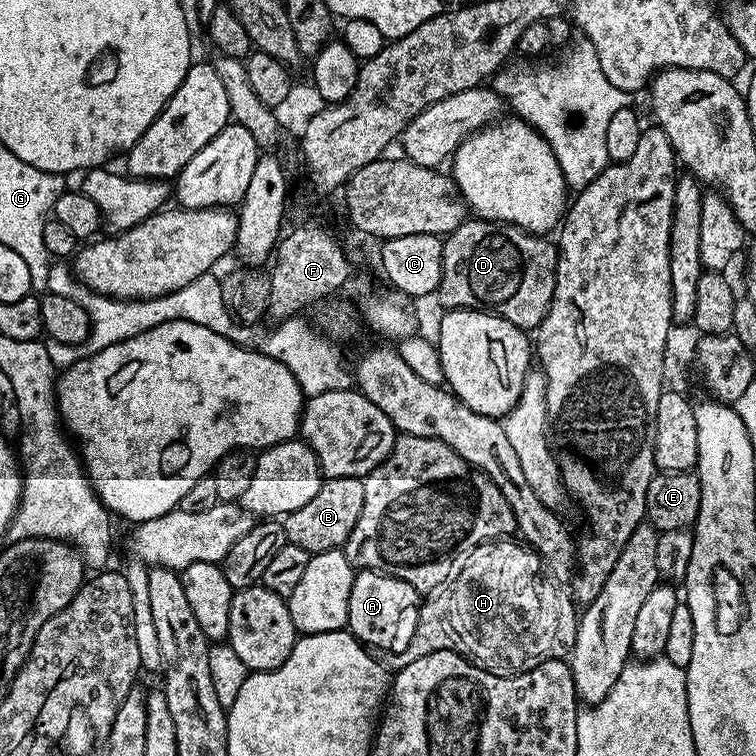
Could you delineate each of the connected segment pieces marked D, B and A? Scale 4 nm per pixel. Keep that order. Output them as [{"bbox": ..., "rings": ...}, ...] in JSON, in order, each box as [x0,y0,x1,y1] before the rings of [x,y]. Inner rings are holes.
[{"bbox":[438,218,557,330],"rings":[[[479,218],[465,219],[463,224],[458,225],[453,232],[443,237],[444,249],[442,250],[442,278],[440,279],[440,287],[438,289],[438,297],[440,296],[441,309],[451,310],[453,308],[471,308],[473,312],[492,312],[495,316],[500,316],[506,322],[510,322],[514,326],[525,330],[535,330],[542,322],[542,318],[546,318],[546,310],[550,306],[550,302],[554,298],[554,282],[556,281],[556,253],[557,245],[552,244],[551,239],[545,238],[540,234],[523,232],[520,228],[516,228],[512,224],[501,224],[495,219],[482,220]]]},{"bbox":[282,478,366,553],"rings":[[[361,478],[325,479],[320,485],[318,494],[302,506],[302,510],[294,510],[283,517],[282,523],[288,543],[302,546],[302,550],[310,553],[329,552],[335,548],[343,549],[350,538],[350,530],[354,530],[354,522],[358,522],[358,514],[362,514],[362,506],[366,502],[366,490]]]},{"bbox":[347,570,422,654],"rings":[[[360,570],[353,575],[350,586],[350,606],[348,607],[347,631],[351,632],[361,644],[369,649],[389,648],[389,653],[395,654],[406,650],[410,638],[414,638],[414,630],[418,626],[418,614],[422,603],[421,593],[410,586],[410,582],[402,582],[398,578],[388,576],[384,572]]]}]

